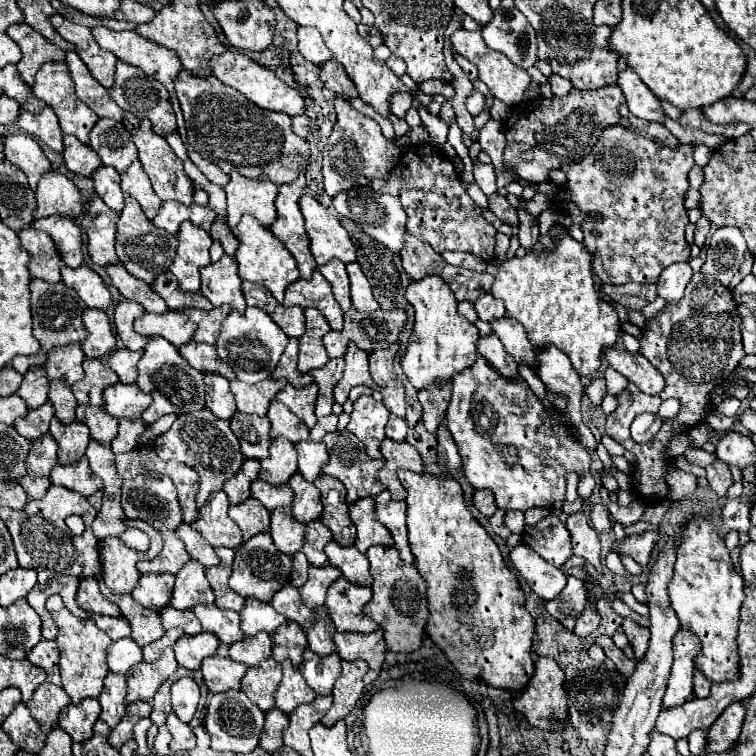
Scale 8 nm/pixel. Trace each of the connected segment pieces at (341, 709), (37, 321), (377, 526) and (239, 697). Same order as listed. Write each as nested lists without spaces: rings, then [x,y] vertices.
[[[363,660],[343,662],[343,672],[333,686],[333,706],[323,716],[323,726],[331,728],[337,720],[345,718],[357,704],[363,692],[363,674],[367,672],[367,664]]]
[[[33,278],[31,280],[31,308],[33,308],[33,334],[37,334],[37,340],[41,342],[41,352],[37,352],[33,356],[15,356],[11,366],[19,374],[25,374],[29,370],[29,366],[43,366],[47,354],[53,348],[63,348],[71,342],[83,342],[89,336],[89,332],[83,324],[83,318],[81,318],[83,310],[87,306],[77,296],[77,292],[69,286],[65,286],[63,282],[49,284],[49,282]]]
[[[363,498],[357,500],[355,504],[349,506],[349,516],[357,528],[357,540],[355,548],[359,552],[367,552],[367,548],[375,544],[383,546],[393,546],[393,538],[389,536],[387,528],[375,518],[375,504],[373,498]]]
[[[241,690],[213,694],[207,708],[205,730],[211,736],[211,748],[217,752],[253,752],[259,744],[259,734],[263,728],[263,712],[245,696]]]

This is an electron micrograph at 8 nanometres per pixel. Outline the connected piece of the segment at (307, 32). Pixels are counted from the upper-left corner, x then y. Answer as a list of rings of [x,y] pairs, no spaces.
[[[297,28],[297,38],[299,38],[299,52],[305,60],[321,66],[333,58],[329,48],[325,48],[325,40],[321,38],[317,28]]]

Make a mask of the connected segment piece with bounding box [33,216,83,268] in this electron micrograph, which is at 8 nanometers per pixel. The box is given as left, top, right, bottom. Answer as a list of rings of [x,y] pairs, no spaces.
[[[39,218],[33,224],[37,230],[47,232],[59,248],[63,262],[69,268],[79,268],[83,264],[83,236],[81,228],[71,218]]]

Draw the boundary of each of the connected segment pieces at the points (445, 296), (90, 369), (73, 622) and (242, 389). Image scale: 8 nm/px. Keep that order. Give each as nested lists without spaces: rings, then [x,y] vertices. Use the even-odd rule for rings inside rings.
[[[425,276],[411,282],[405,290],[405,298],[415,308],[415,324],[401,364],[403,372],[417,390],[447,382],[453,378],[455,372],[469,368],[477,360],[475,344],[479,338],[479,330],[457,312],[459,302],[441,276]]]
[[[87,358],[83,362],[83,370],[85,376],[83,380],[75,382],[73,394],[77,398],[77,404],[85,404],[85,406],[103,406],[103,390],[111,384],[119,382],[119,376],[99,358]]]
[[[53,594],[47,600],[47,610],[51,612],[53,620],[59,626],[59,636],[57,636],[57,646],[61,652],[61,678],[63,678],[63,688],[69,694],[73,704],[79,704],[85,698],[99,698],[103,690],[103,678],[107,676],[107,646],[111,644],[111,638],[97,628],[97,624],[91,618],[77,618],[73,616],[65,606],[61,596]]]
[[[241,380],[231,382],[231,392],[237,402],[237,410],[245,414],[265,416],[271,400],[285,388],[287,380],[263,380],[261,384],[245,384]]]

